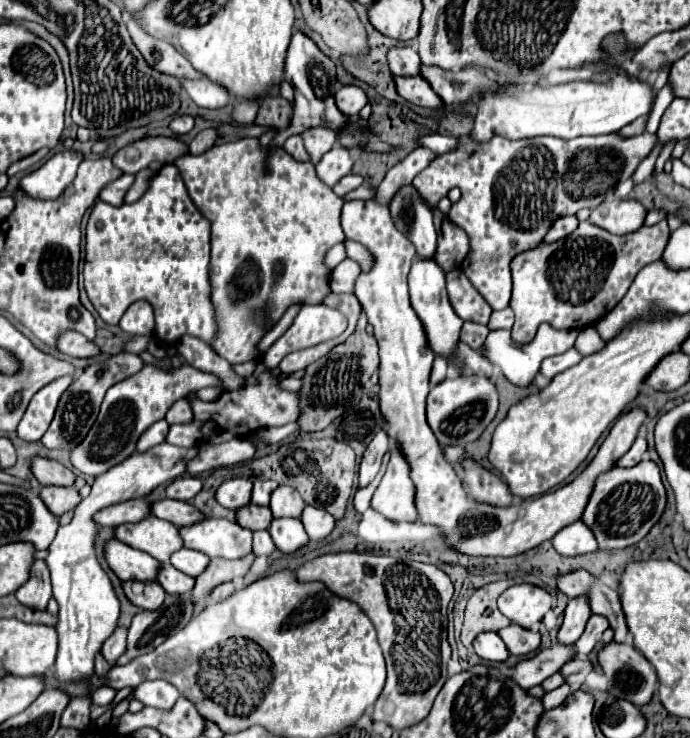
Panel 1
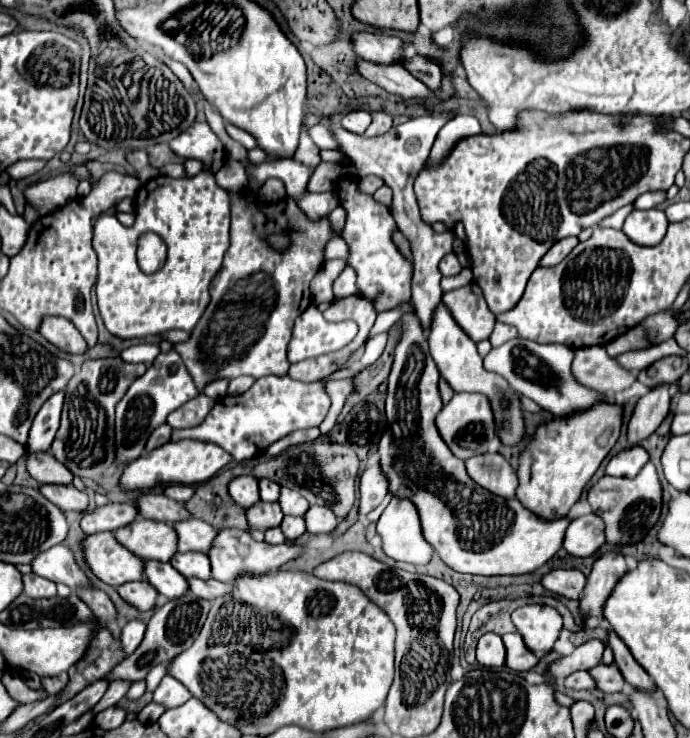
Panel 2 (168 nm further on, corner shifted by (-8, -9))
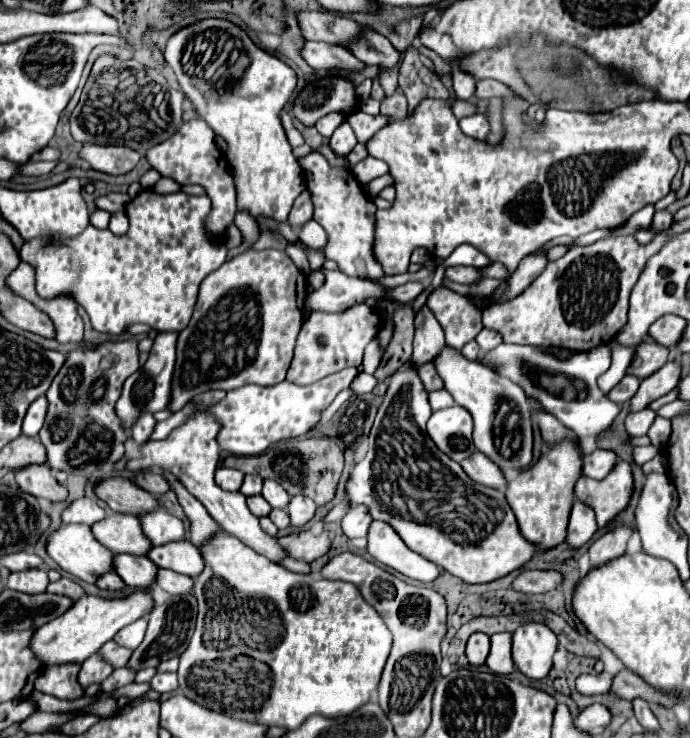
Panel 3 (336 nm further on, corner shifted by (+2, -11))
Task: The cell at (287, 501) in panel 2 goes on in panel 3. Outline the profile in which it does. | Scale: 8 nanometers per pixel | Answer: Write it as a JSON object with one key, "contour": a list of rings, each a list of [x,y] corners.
{"contour":[[[264,480],[262,496],[266,498],[266,502],[268,502],[272,508],[286,508],[286,504],[290,502],[288,492],[286,492],[278,482],[274,482],[274,480]]]}

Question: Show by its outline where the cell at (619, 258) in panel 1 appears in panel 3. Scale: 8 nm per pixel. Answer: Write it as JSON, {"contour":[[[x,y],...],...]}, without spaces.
{"contour":[[[658,234],[650,244],[640,246],[632,236],[620,236],[620,238],[610,236],[584,248],[572,248],[560,260],[548,262],[544,272],[518,298],[506,304],[490,304],[482,312],[482,324],[484,328],[502,334],[506,344],[554,346],[554,348],[566,348],[574,352],[608,344],[608,340],[614,340],[614,336],[620,332],[622,324],[626,324],[628,298],[638,280],[638,272],[642,272],[642,264],[646,264],[646,260],[654,256],[658,248],[662,248],[662,240],[668,238],[670,236],[666,234]]]}

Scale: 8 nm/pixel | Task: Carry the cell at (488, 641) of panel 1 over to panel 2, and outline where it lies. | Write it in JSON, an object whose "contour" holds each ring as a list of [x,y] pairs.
{"contour":[[[484,634],[478,640],[476,660],[488,668],[502,668],[506,664],[506,648],[498,634]]]}

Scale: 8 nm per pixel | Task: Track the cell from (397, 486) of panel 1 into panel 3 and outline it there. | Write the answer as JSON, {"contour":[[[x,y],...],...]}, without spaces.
{"contour":[[[372,522],[368,530],[368,552],[382,564],[398,570],[400,574],[420,580],[420,582],[434,582],[440,576],[440,568],[422,558],[420,554],[412,552],[402,538],[382,522]]]}

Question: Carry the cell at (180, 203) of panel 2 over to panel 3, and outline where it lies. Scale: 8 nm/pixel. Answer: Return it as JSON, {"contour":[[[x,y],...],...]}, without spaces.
{"contour":[[[142,190],[140,194],[144,194],[144,198],[142,198],[142,196],[136,196],[136,198],[128,204],[128,208],[126,208],[128,218],[130,218],[130,230],[128,230],[128,234],[124,234],[124,236],[114,236],[110,230],[98,230],[98,228],[94,228],[94,226],[88,226],[80,236],[74,236],[74,238],[34,238],[34,240],[28,240],[28,242],[24,242],[22,252],[20,252],[20,258],[22,258],[24,262],[28,262],[28,264],[34,268],[34,272],[36,272],[36,292],[38,292],[40,298],[50,300],[50,298],[58,295],[70,294],[70,296],[76,300],[76,304],[80,304],[80,306],[86,310],[86,314],[90,316],[92,328],[98,330],[98,332],[104,332],[104,334],[112,334],[112,336],[122,334],[126,326],[136,324],[136,322],[138,322],[138,324],[148,324],[148,326],[154,328],[154,330],[180,332],[180,330],[186,328],[186,324],[190,322],[190,316],[192,316],[192,310],[194,310],[194,304],[196,304],[196,296],[198,296],[200,282],[202,282],[210,272],[214,272],[216,268],[220,268],[220,266],[226,262],[226,246],[224,246],[222,242],[214,242],[214,240],[208,236],[206,228],[204,228],[204,218],[206,218],[206,214],[208,214],[210,208],[212,208],[212,202],[210,202],[208,196],[188,196],[188,194],[184,194],[184,192],[174,192],[174,194],[162,196],[162,194],[156,194],[156,192],[152,192],[152,190]]]}

